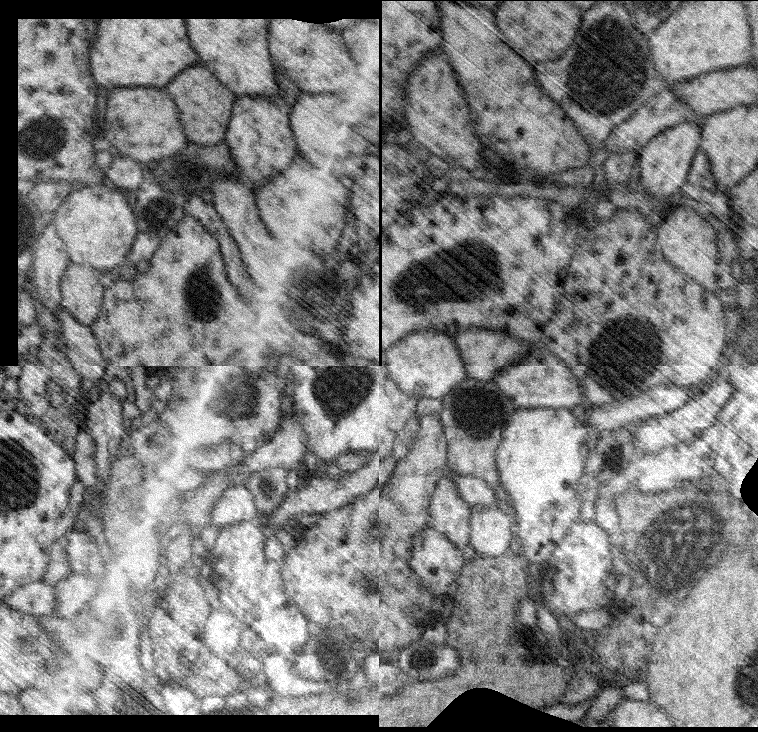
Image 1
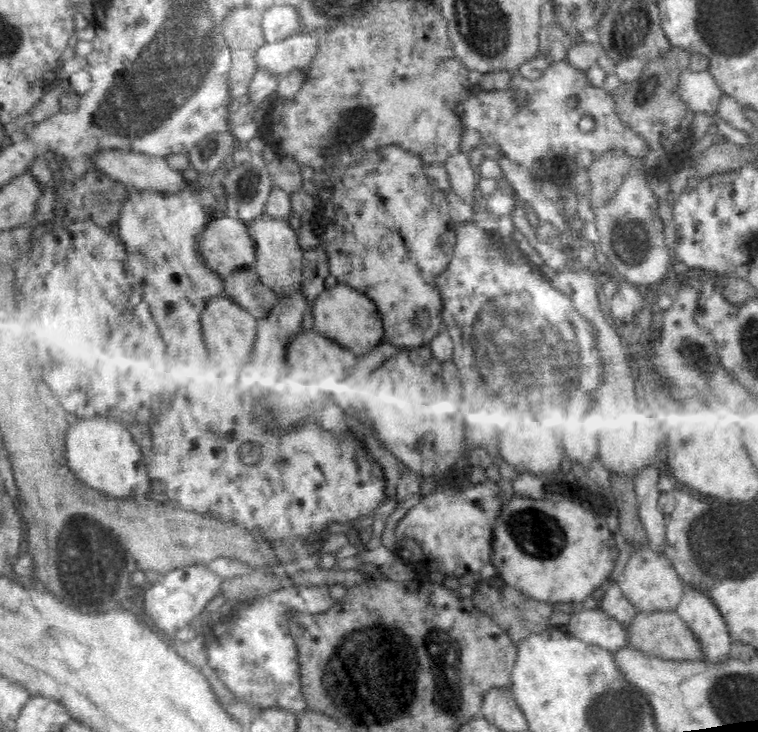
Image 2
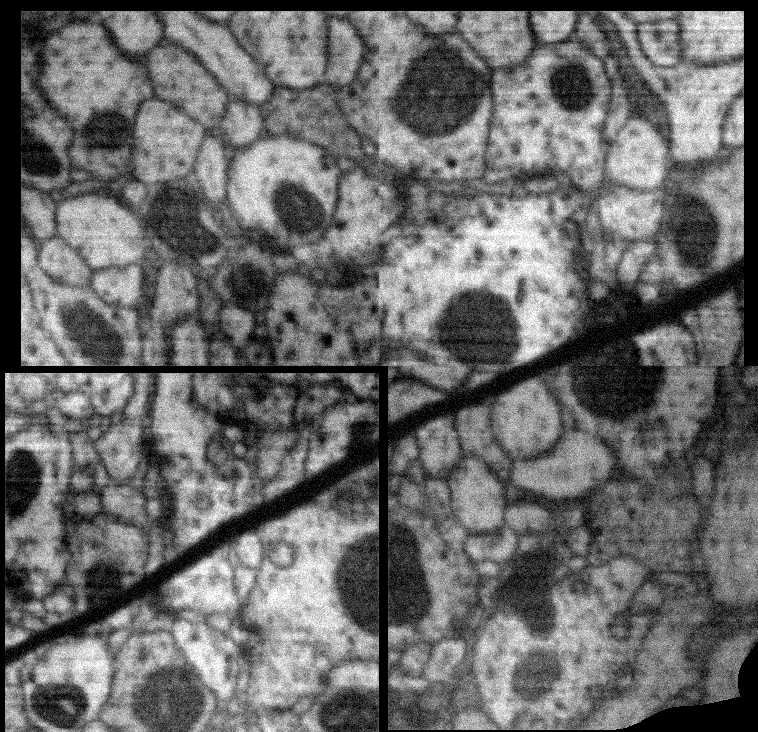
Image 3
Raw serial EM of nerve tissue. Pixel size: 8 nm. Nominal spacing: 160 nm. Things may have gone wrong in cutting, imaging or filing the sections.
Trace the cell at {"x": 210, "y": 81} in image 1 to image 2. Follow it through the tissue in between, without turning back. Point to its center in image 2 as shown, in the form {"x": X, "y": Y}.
{"x": 660, "y": 634}

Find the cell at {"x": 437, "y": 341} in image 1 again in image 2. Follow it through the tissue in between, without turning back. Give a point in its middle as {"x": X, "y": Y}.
{"x": 346, "y": 316}

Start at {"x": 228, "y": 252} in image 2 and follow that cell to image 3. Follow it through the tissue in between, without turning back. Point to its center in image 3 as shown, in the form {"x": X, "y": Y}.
{"x": 581, "y": 460}

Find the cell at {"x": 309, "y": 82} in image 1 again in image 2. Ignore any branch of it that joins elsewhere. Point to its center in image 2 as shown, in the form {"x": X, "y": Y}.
{"x": 573, "y": 698}

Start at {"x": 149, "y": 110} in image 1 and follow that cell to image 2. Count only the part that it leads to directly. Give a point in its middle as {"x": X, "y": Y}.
{"x": 649, "y": 583}

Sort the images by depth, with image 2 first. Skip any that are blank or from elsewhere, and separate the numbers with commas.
2, 3, 1

